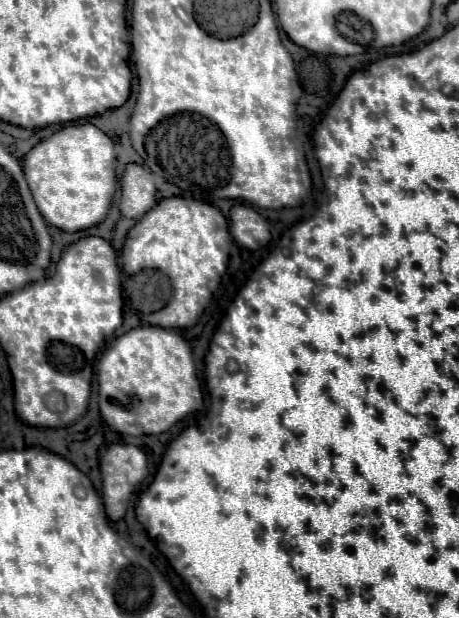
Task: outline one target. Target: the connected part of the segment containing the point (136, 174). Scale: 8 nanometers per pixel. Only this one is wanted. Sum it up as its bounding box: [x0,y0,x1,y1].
[121,163,157,219]

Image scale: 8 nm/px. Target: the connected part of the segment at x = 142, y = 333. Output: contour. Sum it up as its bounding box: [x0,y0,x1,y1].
[97,325,201,435]

